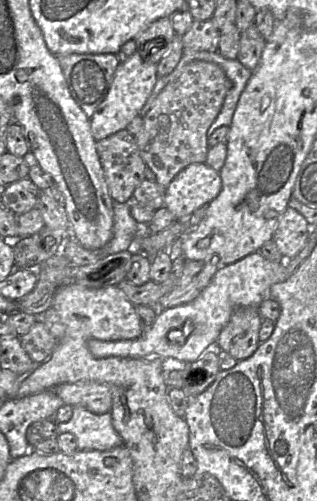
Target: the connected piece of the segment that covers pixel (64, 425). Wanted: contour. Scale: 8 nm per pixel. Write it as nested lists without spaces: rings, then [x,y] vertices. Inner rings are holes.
[[[77,405],[68,421],[56,424],[56,435],[69,432],[76,437],[77,450],[107,451],[122,444],[110,412],[94,414]]]

